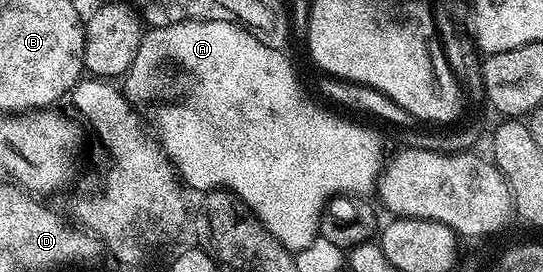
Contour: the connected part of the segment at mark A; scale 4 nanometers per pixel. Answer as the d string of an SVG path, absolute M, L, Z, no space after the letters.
M203 20L202 22L180 22L170 26L154 26L146 29L141 36L139 52L135 52L135 60L131 68L123 75L123 93L130 103L154 102L157 105L157 126L161 129L159 146L164 151L166 158L173 164L180 181L186 187L200 192L210 190L227 190L253 213L257 219L272 232L280 242L291 252L307 248L314 238L318 237L321 224L321 210L329 203L331 198L339 194L352 194L354 196L368 195L368 190L378 185L383 174L383 163L386 161L387 153L381 147L381 138L373 130L360 126L357 122L348 122L321 106L316 106L307 95L301 91L301 82L293 71L291 63L285 59L286 55L275 48L267 48L251 32L243 27L236 26L223 20Z

